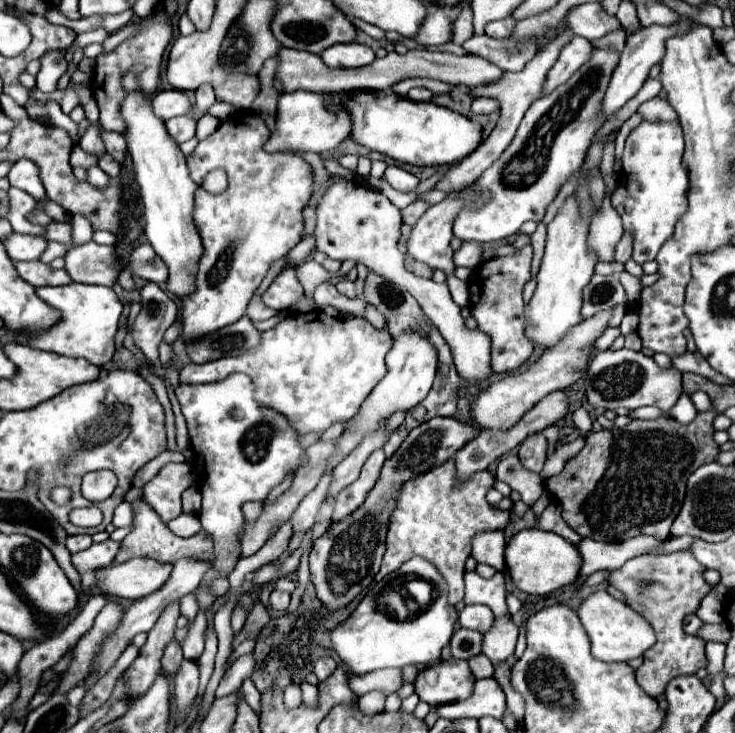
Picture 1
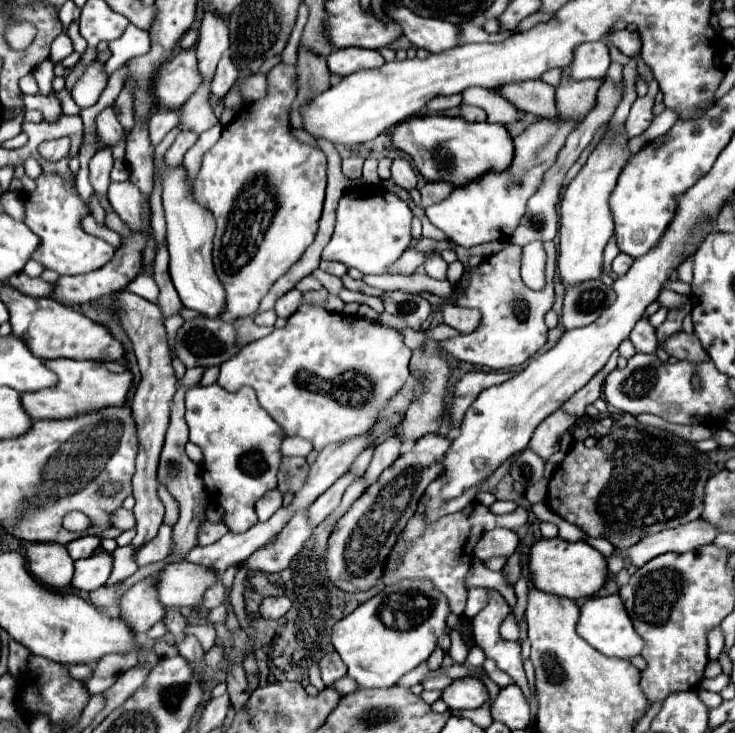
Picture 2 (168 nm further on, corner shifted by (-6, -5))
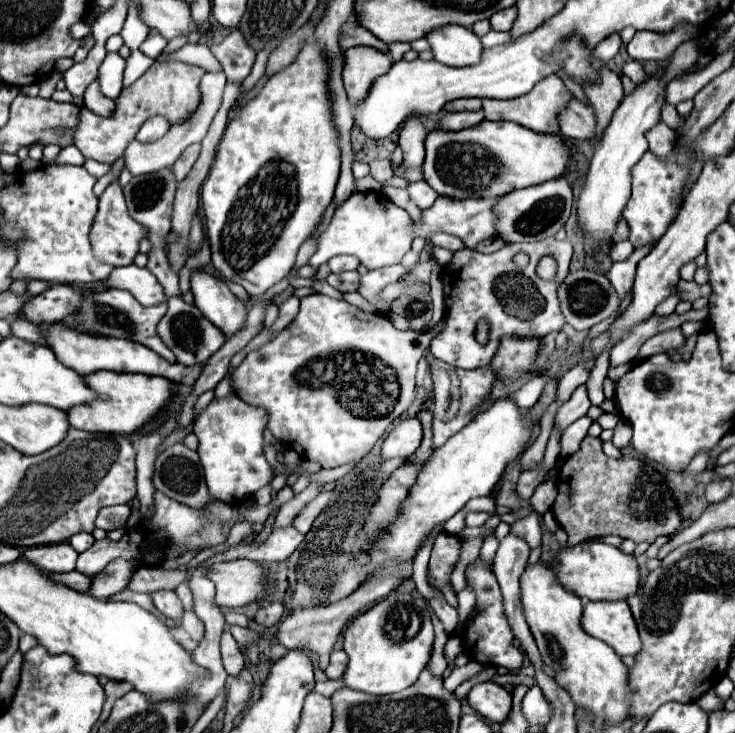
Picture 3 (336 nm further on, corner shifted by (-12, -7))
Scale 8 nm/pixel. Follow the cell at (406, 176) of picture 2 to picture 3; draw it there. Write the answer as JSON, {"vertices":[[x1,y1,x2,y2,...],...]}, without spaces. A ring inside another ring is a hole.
{"vertices":[[410,117,404,129,400,131,400,147,404,153,404,165,408,169,422,167,424,161,424,137,426,131,420,123,420,117]]}

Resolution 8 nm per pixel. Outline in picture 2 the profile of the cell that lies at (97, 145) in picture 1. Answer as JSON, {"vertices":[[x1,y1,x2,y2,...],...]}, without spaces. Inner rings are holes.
{"vertices":[[102,149,90,159,90,183,92,183,94,191,100,193,102,197,106,197,106,191,108,191,108,185,110,185,112,161,114,159,112,159,110,149]]}

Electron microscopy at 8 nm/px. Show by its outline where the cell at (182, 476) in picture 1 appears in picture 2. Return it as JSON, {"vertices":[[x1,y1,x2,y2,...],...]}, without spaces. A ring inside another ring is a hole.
{"vertices":[[158,489,158,497,166,507,166,517,164,523,166,525,174,525,174,521,178,521,178,503,170,497,170,493,166,493,166,489]]}

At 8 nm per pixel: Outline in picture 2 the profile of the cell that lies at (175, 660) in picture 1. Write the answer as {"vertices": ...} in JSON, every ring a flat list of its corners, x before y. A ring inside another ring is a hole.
{"vertices":[[166,611,164,613,164,623,166,623,168,631,174,633,176,639,178,639,178,643,180,643,182,637,184,637,184,627,188,625,186,623,186,617,180,611]]}

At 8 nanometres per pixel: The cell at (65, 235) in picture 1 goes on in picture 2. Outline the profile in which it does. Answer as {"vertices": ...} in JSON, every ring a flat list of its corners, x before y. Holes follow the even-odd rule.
{"vertices":[[42,173,36,179,36,189,22,197,26,209,24,223,40,237,40,245,32,253,32,259,46,269,58,275,80,275,104,267,114,257,114,249,104,239,88,235,82,229,82,217,90,215,90,209,80,199,76,185,66,181,60,173]]}

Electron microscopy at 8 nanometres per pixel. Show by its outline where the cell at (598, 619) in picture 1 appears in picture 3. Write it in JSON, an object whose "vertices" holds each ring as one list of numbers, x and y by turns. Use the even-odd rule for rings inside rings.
{"vertices":[[586,601,582,629,608,643,620,657,636,655,642,647,632,611,626,601]]}

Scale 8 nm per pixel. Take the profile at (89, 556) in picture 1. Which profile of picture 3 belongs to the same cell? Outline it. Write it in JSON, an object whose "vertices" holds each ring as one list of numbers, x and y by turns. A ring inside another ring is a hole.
{"vertices":[[72,571,72,573,60,573,60,575,52,575,54,581,66,585,66,587,72,587,74,591,82,591,86,593,88,591,88,585,92,583,92,577,88,575,80,575,80,571]]}

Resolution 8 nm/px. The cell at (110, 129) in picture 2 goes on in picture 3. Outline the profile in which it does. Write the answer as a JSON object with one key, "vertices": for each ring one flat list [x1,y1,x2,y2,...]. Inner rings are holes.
{"vertices":[[94,81,88,89,86,89,86,99,84,99,84,103,86,103,86,107,92,111,92,113,96,113,96,115,112,115,112,111,114,111,114,101,112,99,108,99,108,97,104,97,102,93,100,93,100,89,98,89,98,81]]}

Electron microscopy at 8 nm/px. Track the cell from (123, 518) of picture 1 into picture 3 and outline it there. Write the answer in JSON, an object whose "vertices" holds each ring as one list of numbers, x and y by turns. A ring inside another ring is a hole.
{"vertices":[[114,505,114,507,106,507,100,509,98,517,96,517,96,527,104,529,104,531,112,531,112,529,120,529,126,525,130,517,130,507,128,505]]}

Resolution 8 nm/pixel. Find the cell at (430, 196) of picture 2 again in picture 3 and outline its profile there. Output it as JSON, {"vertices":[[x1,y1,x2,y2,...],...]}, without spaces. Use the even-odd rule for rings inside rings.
{"vertices":[[424,181,410,183,410,185,408,185,408,193,410,193,410,199,412,199,420,209,432,207,432,203,438,199,436,191,432,191,432,189,428,187,428,183,424,183]]}

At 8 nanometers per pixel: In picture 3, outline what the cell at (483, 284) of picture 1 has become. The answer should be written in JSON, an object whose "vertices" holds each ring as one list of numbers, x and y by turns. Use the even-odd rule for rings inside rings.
{"vertices":[[546,239,540,243,510,243,502,247,496,253,484,255,470,249,460,249,454,253,452,261,442,267,440,279,444,283,444,317,446,317,446,329,432,339,430,353,436,359,442,359,454,367,462,369,476,369,490,365,494,359,500,339,502,337,530,337,530,339,542,339,552,331,558,331,564,325,564,317,560,311,560,299,556,295,564,275,568,275,568,265,572,257,572,245,570,241,556,241],[518,251,526,251,530,257,530,263,524,269,516,269,512,263,512,257],[554,255,558,261,558,273,554,281,542,281,536,277,536,265,540,257],[524,285,528,287,528,295,524,301,524,307,516,301,522,297,522,291,526,293],[486,317,492,325,490,341,486,347,478,345,474,339,474,329,478,319]]}

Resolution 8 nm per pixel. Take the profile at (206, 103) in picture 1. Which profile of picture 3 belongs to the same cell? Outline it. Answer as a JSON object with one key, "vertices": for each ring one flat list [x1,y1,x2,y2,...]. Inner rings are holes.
{"vertices":[[238,29,228,33,228,37,220,45,214,45,212,53,220,61,224,73,226,73,226,79,230,83,244,81,248,77,254,57,256,57,256,53,248,47,248,43,244,41,244,37]]}

